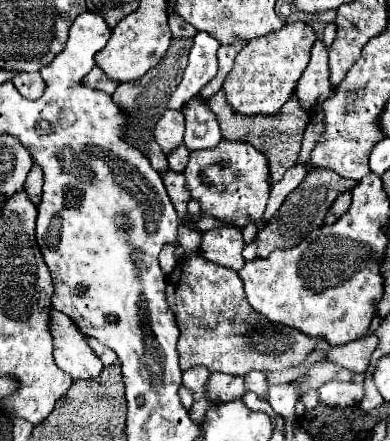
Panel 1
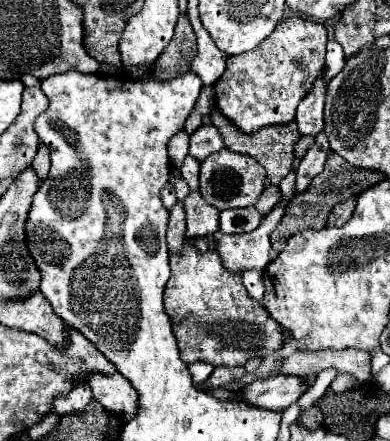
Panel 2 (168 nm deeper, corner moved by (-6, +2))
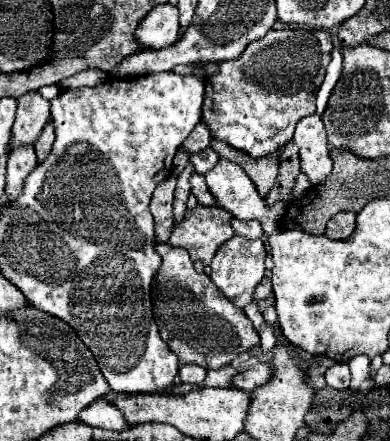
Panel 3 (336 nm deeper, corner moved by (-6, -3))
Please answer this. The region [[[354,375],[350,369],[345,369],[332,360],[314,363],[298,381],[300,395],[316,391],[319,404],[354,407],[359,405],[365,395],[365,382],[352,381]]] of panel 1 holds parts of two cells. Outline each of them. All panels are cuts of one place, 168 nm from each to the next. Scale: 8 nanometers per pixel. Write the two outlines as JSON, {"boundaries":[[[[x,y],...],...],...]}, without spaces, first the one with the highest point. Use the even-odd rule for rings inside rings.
{"boundaries":[[[[323,360],[310,368],[303,377],[299,379],[299,392],[305,396],[307,392],[316,391],[322,384],[327,381],[352,381],[355,373],[350,369],[345,369],[342,365],[335,364],[332,360]]],[[[327,381],[316,390],[319,404],[330,407],[354,407],[359,405],[365,395],[365,382]]]]}

